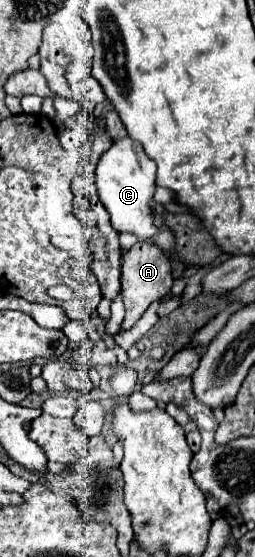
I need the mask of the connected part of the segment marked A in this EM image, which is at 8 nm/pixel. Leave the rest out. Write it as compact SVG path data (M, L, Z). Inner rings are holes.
M139 241L131 249L123 251L123 263L121 263L121 293L125 303L125 321L121 325L121 331L131 329L147 311L147 307L167 295L173 287L173 265L171 259L157 249L151 241Z

